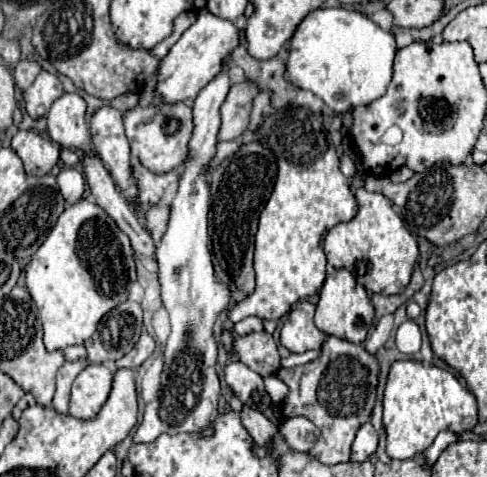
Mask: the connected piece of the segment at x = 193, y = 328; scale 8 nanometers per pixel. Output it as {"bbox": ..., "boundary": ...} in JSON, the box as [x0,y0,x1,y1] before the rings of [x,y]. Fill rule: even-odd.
{"bbox":[134,57,230,443],"boundary":[[[230,57],[224,59],[222,71],[198,93],[194,99],[194,133],[190,139],[190,157],[184,163],[184,171],[180,177],[178,193],[172,201],[172,213],[168,221],[168,231],[164,233],[156,257],[158,257],[158,277],[162,285],[162,301],[164,307],[170,313],[170,323],[172,331],[168,335],[168,341],[164,345],[164,355],[166,355],[166,365],[162,371],[162,389],[156,401],[148,403],[144,409],[144,417],[140,427],[134,433],[134,443],[152,443],[158,435],[162,433],[196,433],[200,437],[210,437],[214,433],[214,419],[218,417],[218,397],[220,397],[220,381],[216,375],[216,353],[218,353],[218,343],[214,339],[214,321],[220,311],[224,311],[230,303],[230,293],[226,293],[226,285],[222,285],[212,267],[212,255],[208,249],[208,211],[210,211],[210,189],[208,189],[208,173],[204,169],[206,163],[214,157],[216,151],[216,135],[218,135],[218,125],[220,125],[220,105],[226,99],[226,93],[230,89],[230,77],[228,77],[228,67],[230,67]]]}

